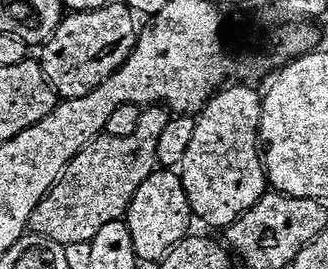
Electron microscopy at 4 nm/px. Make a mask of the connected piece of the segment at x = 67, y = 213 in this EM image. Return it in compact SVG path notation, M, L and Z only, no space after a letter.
M147 104L140 109L137 128L133 128L129 136L109 136L104 132L85 143L45 196L41 196L37 208L33 208L29 216L27 230L68 246L90 242L103 225L120 221L133 200L133 192L141 188L141 180L157 169L157 140L161 140L168 117L166 106Z

